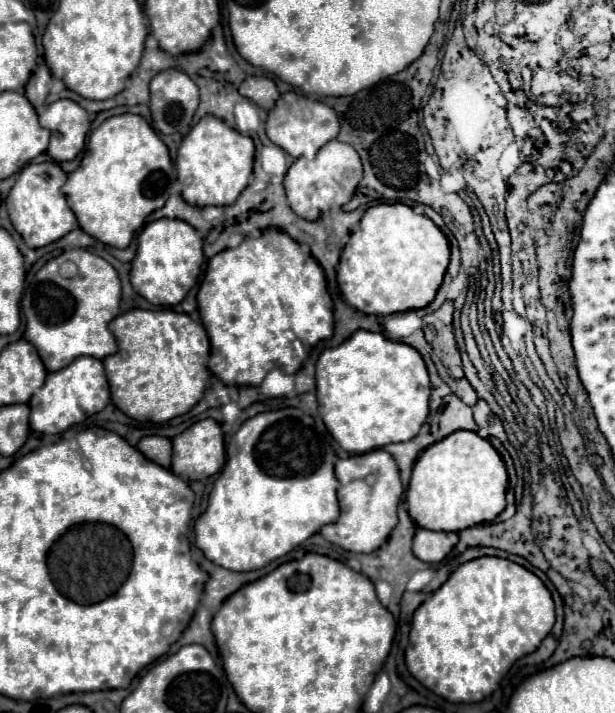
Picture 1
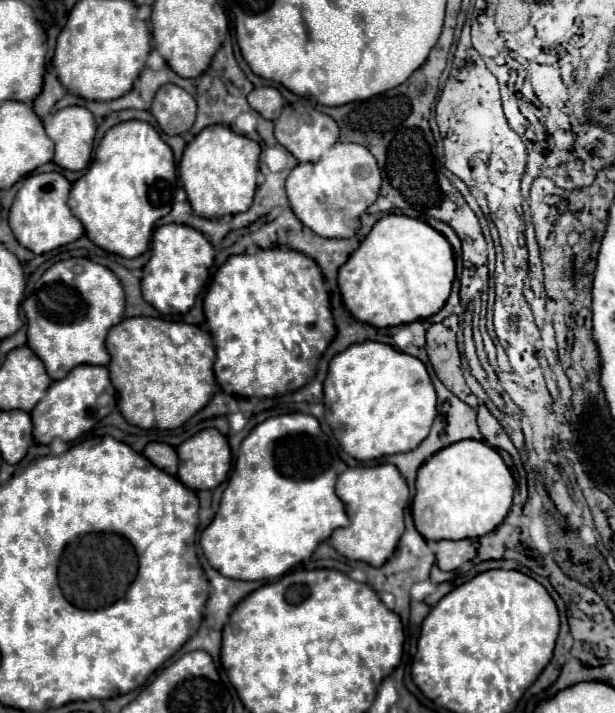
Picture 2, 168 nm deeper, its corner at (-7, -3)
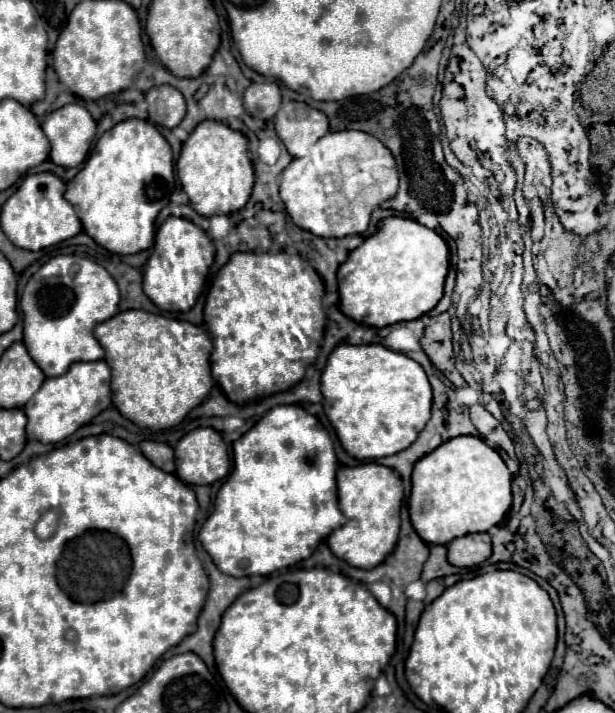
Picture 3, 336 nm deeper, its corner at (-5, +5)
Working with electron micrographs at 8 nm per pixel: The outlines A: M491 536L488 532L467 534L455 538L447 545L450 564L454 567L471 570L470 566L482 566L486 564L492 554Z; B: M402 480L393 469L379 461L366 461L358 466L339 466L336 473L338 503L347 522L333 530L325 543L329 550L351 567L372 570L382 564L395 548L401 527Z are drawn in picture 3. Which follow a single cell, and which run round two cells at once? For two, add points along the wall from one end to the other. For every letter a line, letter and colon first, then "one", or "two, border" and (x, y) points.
A: one
B: one

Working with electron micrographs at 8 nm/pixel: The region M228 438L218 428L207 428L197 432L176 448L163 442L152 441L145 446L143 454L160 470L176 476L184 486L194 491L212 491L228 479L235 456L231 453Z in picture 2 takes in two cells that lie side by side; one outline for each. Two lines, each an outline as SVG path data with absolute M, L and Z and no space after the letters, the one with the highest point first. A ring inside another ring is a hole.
M207 428L197 432L176 447L178 454L178 478L184 486L194 491L212 491L228 479L235 456L231 453L228 438L218 428Z
M152 441L145 446L143 452L145 457L160 470L176 476L178 473L178 454L176 448L163 442Z

